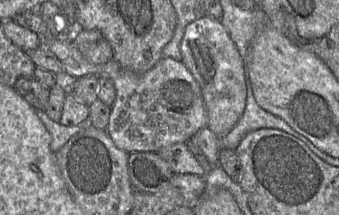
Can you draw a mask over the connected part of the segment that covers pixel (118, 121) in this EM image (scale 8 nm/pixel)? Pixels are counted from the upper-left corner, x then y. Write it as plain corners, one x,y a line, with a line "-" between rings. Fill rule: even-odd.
52,36
41,40
41,47
52,52
62,66
62,80
76,80
86,76
109,78
116,91
116,99
111,107
109,123
106,132
119,149
132,152
158,152
162,148
176,144
187,143
200,129
207,127
207,112
199,84
182,61
162,58
153,68
144,73
134,73
126,70
115,60
104,64
89,62
72,42
61,37

